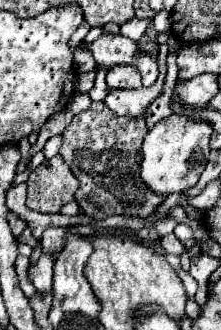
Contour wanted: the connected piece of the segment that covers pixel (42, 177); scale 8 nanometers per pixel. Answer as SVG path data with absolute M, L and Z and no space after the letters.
M60 155L44 161L28 177L28 199L26 207L38 213L58 213L60 207L74 199L78 179L74 179L70 167Z

